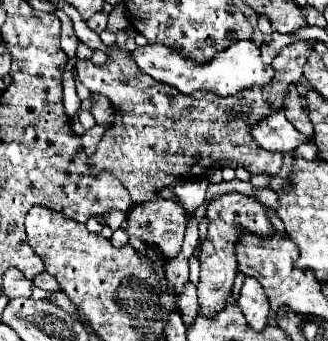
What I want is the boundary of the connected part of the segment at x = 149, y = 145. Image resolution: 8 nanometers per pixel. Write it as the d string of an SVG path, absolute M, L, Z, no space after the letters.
M113 45L113 55L104 65L93 65L91 61L77 61L77 75L89 91L105 95L115 109L113 129L105 131L103 139L97 145L95 155L89 157L89 163L93 163L93 173L103 173L103 171L113 173L127 187L135 205L155 199L155 191L161 187L177 185L191 177L201 177L203 169L213 165L221 167L243 165L249 173L269 173L269 175L277 175L281 171L285 155L263 151L263 147L259 147L249 135L249 125L273 113L271 105L261 95L261 87L247 89L233 97L215 97L207 91L197 91L195 95L183 95L173 87L163 87L163 83L155 83L155 79L143 75L131 63L133 59Z

